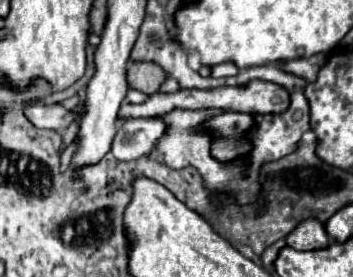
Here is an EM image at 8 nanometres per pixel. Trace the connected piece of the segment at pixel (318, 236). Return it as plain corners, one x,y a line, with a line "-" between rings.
304,221
296,227
294,233
290,233
286,237
288,247
296,249
296,251
316,251
316,249
324,249
330,245
330,237
324,231
322,223
318,221

